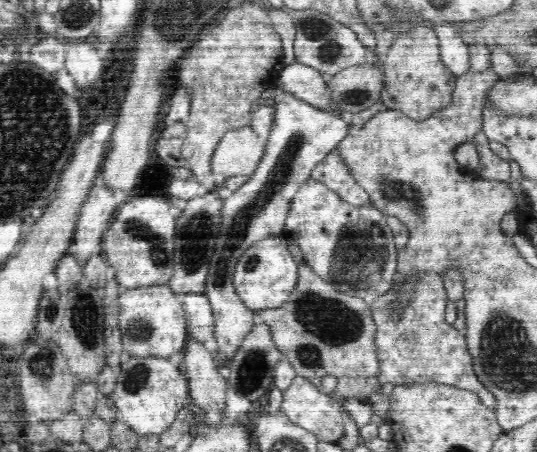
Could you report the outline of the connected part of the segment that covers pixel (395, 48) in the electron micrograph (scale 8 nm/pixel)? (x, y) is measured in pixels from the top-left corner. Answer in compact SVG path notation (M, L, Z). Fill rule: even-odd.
M412 26L394 39L384 55L386 88L381 94L383 109L399 110L415 121L426 121L451 105L457 76L440 58L439 40L427 26Z

